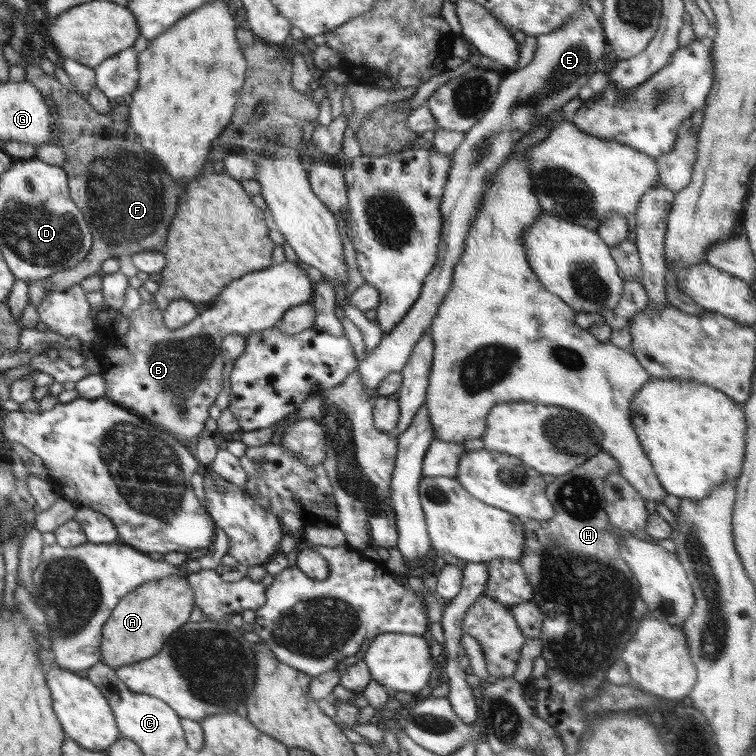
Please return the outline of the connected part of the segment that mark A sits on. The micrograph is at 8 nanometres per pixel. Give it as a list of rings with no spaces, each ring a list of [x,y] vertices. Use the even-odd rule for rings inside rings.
[[[172,574],[142,583],[126,594],[110,613],[102,630],[100,661],[116,670],[156,655],[170,634],[188,623],[194,606],[194,592],[187,577]]]

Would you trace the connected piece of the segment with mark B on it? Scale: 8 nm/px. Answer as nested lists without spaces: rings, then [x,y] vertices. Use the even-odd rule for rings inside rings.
[[[274,262],[265,270],[245,274],[228,283],[207,310],[198,313],[193,321],[177,329],[170,329],[164,325],[162,312],[155,301],[142,301],[140,307],[128,312],[130,327],[126,334],[118,334],[116,328],[109,329],[108,326],[98,325],[98,317],[94,315],[92,305],[86,300],[79,284],[60,292],[50,293],[42,299],[37,311],[39,320],[46,324],[48,331],[56,331],[64,338],[76,336],[81,346],[90,346],[90,358],[101,359],[100,375],[104,378],[105,397],[108,400],[117,406],[129,408],[140,418],[148,420],[150,424],[162,428],[164,432],[183,442],[196,438],[200,432],[206,430],[208,410],[216,402],[216,396],[224,386],[222,369],[225,361],[219,359],[223,338],[228,335],[246,336],[277,325],[292,305],[304,304],[313,298],[313,285],[306,272],[296,263]]]

